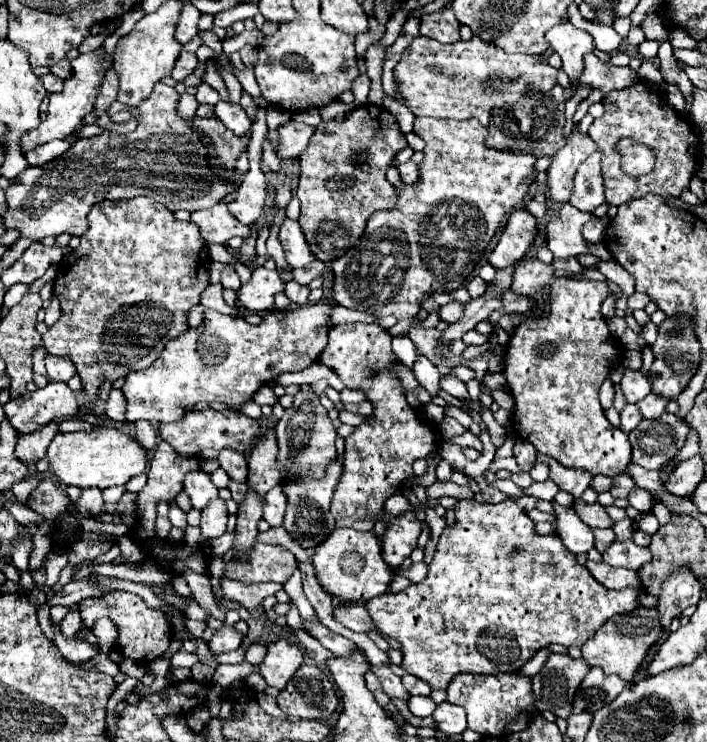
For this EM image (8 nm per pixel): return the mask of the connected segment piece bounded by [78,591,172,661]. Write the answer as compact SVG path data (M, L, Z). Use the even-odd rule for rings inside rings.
M114 591L106 597L94 599L92 603L84 603L80 601L80 615L82 615L82 623L86 627L92 627L92 623L100 617L110 617L116 627L118 627L118 645L122 647L120 653L128 659L134 661L154 661L160 657L160 653L164 653L170 647L170 639L172 639L172 631L170 625L164 617L164 613L158 613L154 609L150 609L138 595L134 593L126 593L126 591Z

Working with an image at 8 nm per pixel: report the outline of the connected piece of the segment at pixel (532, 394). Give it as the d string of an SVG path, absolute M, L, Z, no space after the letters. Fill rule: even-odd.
M524 259L514 269L510 291L542 299L546 287L550 287L550 315L540 321L520 323L504 353L502 373L516 401L514 429L518 437L530 441L538 453L556 459L564 467L616 477L630 463L630 441L620 427L608 423L598 401L600 385L622 359L622 347L618 339L610 335L606 319L600 313L600 303L610 289L604 281L558 279L554 277L554 267L540 259ZM548 341L558 345L556 355L548 359L538 357L534 349Z

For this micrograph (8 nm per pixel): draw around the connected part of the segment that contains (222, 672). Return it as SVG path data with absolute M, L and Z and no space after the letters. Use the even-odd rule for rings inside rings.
M244 661L241 664L224 664L215 669L213 682L223 688L228 687L236 679L246 679L249 675L249 663Z

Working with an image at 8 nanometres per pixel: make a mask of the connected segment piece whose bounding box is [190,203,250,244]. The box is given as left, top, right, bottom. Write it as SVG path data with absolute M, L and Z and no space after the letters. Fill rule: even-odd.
M226 203L214 205L210 209L194 211L190 221L194 221L200 227L200 235L206 239L206 243L225 244L228 237L250 237L250 227L242 225L226 207Z

